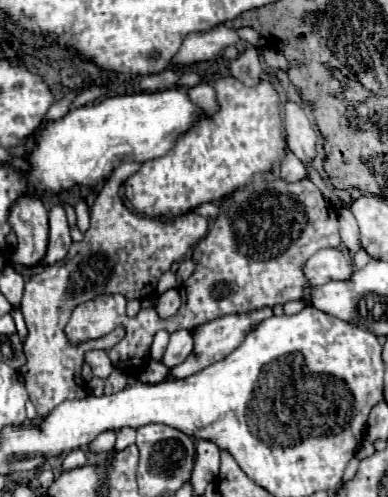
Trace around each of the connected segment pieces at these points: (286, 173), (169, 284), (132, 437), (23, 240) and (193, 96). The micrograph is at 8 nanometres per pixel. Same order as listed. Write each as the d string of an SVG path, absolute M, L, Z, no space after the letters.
M288 153L288 157L284 159L284 163L280 167L280 177L282 177L282 181L302 181L302 177L308 179L308 169L298 157Z
M166 271L158 283L158 293L166 293L166 289L176 289L178 287L178 281L176 281L176 275L172 271Z
M122 427L118 433L116 433L116 451L122 451L126 449L128 445L132 445L136 441L136 429L130 429L130 427Z
M38 195L20 197L10 211L10 225L18 237L12 263L36 267L46 257L48 247L48 211Z
M200 83L192 89L188 89L188 97L194 105L198 105L206 115L212 115L216 109L218 109L218 103L216 103L216 95L214 95L214 89L210 83Z

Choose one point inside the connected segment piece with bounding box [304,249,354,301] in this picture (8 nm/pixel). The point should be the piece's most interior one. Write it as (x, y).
(328, 264)

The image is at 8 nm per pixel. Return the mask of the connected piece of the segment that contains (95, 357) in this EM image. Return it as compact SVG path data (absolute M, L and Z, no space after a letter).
M90 351L86 355L86 363L90 363L94 369L94 375L100 379L108 379L108 375L114 371L114 365L110 361L110 357L106 355L106 351Z

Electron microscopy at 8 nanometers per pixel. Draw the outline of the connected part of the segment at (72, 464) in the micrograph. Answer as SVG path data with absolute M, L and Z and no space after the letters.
M74 449L66 455L64 463L62 463L62 469L64 471L70 471L70 469L76 469L76 467L82 467L86 463L86 455L82 449Z

